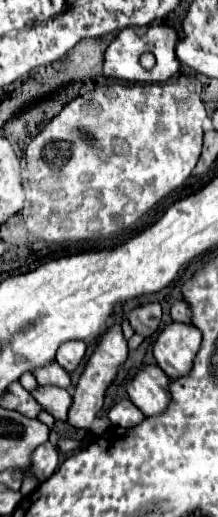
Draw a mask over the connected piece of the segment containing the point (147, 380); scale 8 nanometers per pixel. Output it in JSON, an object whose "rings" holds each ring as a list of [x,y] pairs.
{"rings":[[[144,366],[128,384],[128,394],[144,416],[158,416],[170,404],[170,378],[158,366]]]}

